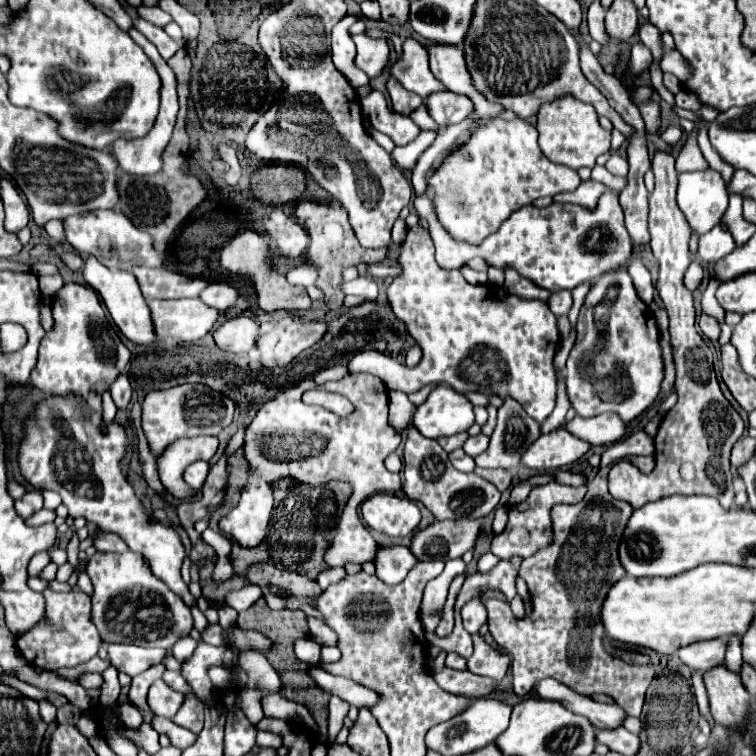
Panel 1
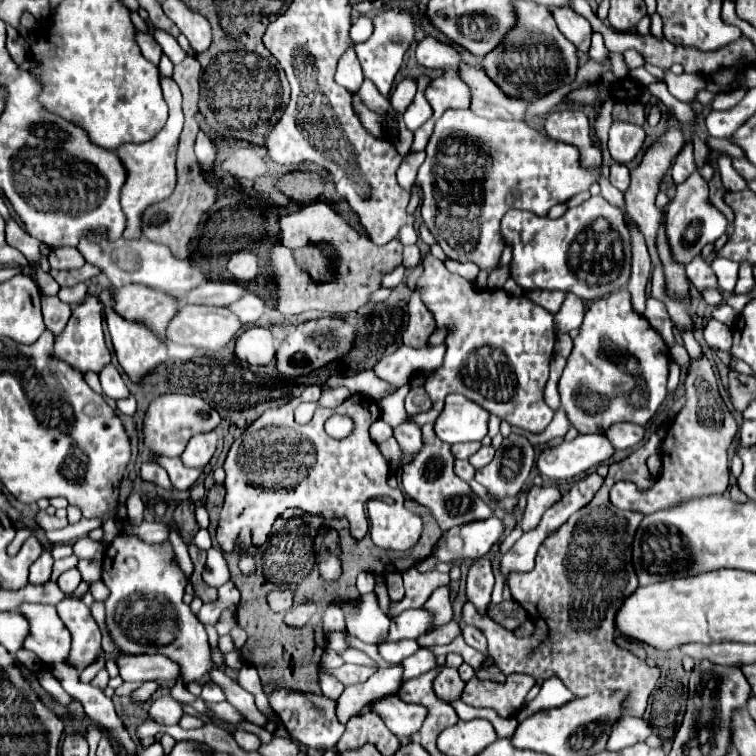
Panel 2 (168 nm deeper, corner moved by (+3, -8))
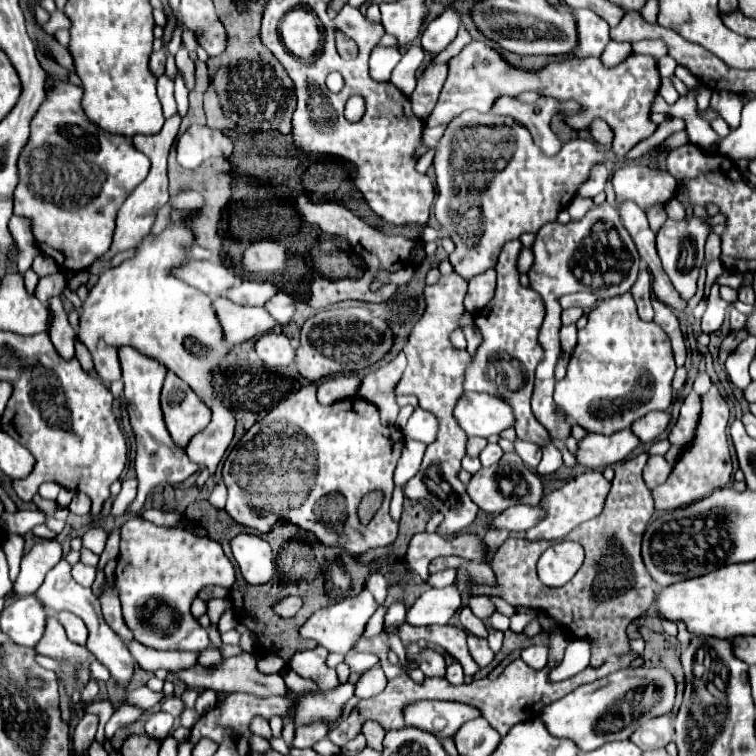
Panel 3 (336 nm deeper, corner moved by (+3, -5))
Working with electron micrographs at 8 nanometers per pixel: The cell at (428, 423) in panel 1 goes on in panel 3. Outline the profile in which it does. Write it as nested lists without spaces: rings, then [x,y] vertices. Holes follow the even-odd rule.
[[[463,393],[453,409],[453,417],[459,427],[473,437],[491,437],[513,427],[509,405],[487,393]]]

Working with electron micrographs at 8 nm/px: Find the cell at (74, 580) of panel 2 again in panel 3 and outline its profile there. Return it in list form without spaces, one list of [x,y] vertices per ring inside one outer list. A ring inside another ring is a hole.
[[[77,563],[77,565],[73,565],[71,575],[73,575],[73,579],[75,579],[79,585],[83,585],[83,587],[91,587],[91,583],[95,581],[95,567]]]

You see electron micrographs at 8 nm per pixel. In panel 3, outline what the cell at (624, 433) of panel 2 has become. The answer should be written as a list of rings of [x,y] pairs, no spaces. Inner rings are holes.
[[[653,411],[653,413],[647,413],[645,417],[637,419],[631,425],[631,431],[641,439],[641,443],[651,443],[653,439],[657,439],[667,429],[669,419],[671,419],[669,413]]]

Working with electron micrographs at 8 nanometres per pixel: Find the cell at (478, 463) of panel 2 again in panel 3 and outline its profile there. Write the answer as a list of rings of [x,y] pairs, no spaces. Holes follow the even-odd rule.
[[[489,443],[489,445],[479,453],[479,459],[481,459],[481,465],[483,465],[483,467],[491,467],[493,463],[497,463],[497,461],[501,459],[501,455],[503,455],[501,447],[499,447],[497,443]]]

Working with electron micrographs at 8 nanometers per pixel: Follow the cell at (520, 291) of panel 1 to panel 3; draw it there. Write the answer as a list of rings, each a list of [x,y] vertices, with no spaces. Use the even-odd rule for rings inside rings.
[[[571,293],[559,299],[559,305],[563,309],[567,307],[581,307],[581,309],[591,309],[597,303],[597,297],[593,293]]]

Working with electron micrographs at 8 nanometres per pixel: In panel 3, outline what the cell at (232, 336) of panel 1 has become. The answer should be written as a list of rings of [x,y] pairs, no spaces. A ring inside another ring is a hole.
[[[275,331],[265,333],[255,341],[255,353],[269,367],[289,365],[293,363],[295,357],[295,349],[291,347],[289,339],[283,333],[275,333]]]

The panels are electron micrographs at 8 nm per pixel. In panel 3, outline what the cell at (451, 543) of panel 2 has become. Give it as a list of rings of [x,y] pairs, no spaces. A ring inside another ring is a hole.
[[[513,505],[499,513],[491,521],[491,529],[505,529],[509,533],[525,533],[531,529],[539,519],[543,517],[539,507],[529,507],[529,505]]]

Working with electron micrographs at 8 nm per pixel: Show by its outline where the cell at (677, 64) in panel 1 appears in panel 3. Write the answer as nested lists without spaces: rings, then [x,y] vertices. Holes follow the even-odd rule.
[[[713,90],[709,107],[719,113],[733,129],[739,125],[739,117],[741,117],[741,109],[743,109],[743,103],[739,101],[737,95],[729,91]]]

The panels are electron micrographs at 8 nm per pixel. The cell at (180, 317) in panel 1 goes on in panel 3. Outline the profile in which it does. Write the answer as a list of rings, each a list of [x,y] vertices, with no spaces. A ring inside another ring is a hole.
[[[225,297],[215,301],[215,315],[229,345],[243,343],[279,327],[279,323],[273,321],[263,309],[263,305],[237,305]]]

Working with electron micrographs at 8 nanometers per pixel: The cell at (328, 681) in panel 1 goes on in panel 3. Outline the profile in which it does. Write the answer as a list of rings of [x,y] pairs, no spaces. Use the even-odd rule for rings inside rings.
[[[417,701],[403,711],[407,727],[421,727],[433,735],[451,737],[465,721],[479,717],[475,707],[455,701]]]

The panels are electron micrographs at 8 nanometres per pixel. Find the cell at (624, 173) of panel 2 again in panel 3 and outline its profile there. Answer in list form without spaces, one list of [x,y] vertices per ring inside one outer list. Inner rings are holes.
[[[627,165],[613,173],[611,177],[617,201],[631,199],[641,209],[651,207],[653,203],[665,203],[675,195],[677,181],[661,167],[651,165]]]

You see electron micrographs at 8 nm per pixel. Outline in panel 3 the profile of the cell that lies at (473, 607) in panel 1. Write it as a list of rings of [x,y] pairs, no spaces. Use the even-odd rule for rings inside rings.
[[[469,635],[467,637],[467,645],[469,645],[469,651],[471,651],[473,659],[479,663],[479,667],[485,667],[485,665],[491,663],[491,659],[493,659],[495,653],[491,651],[487,639],[479,639],[475,635]]]

